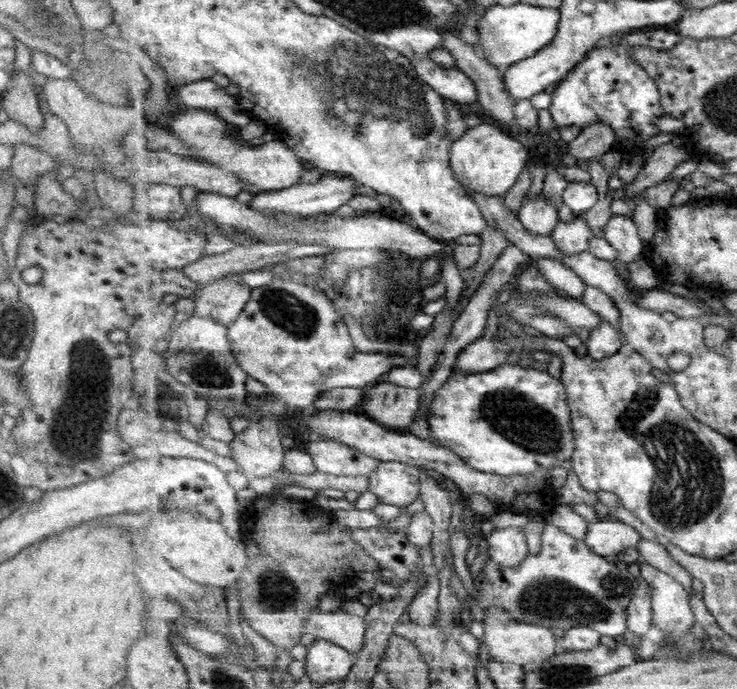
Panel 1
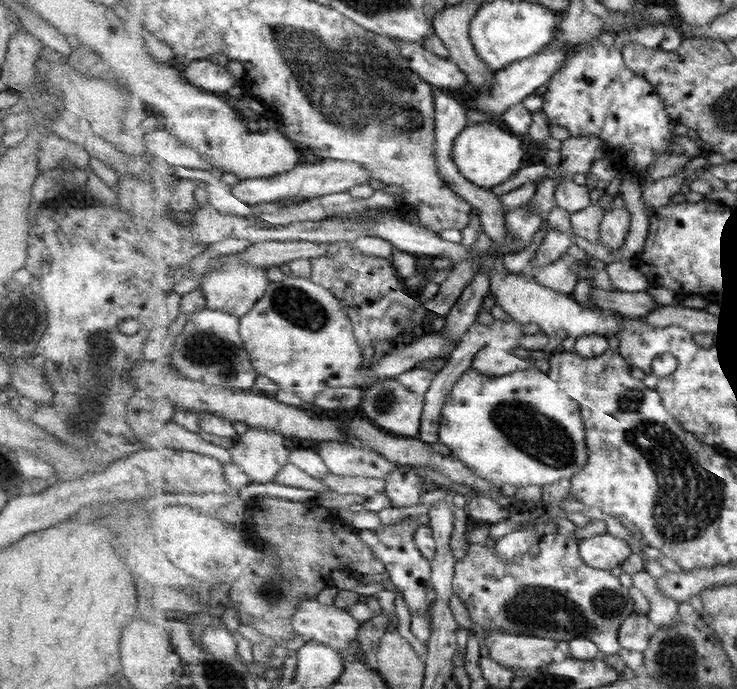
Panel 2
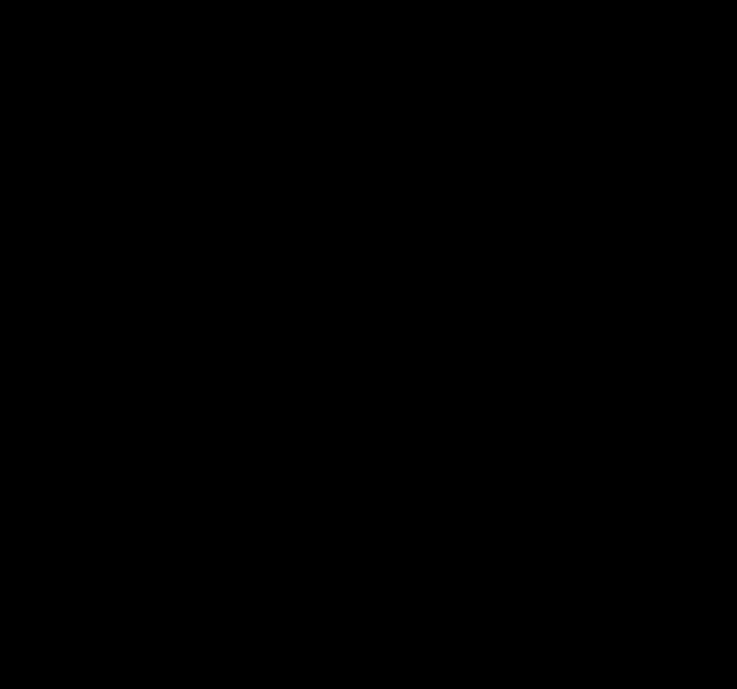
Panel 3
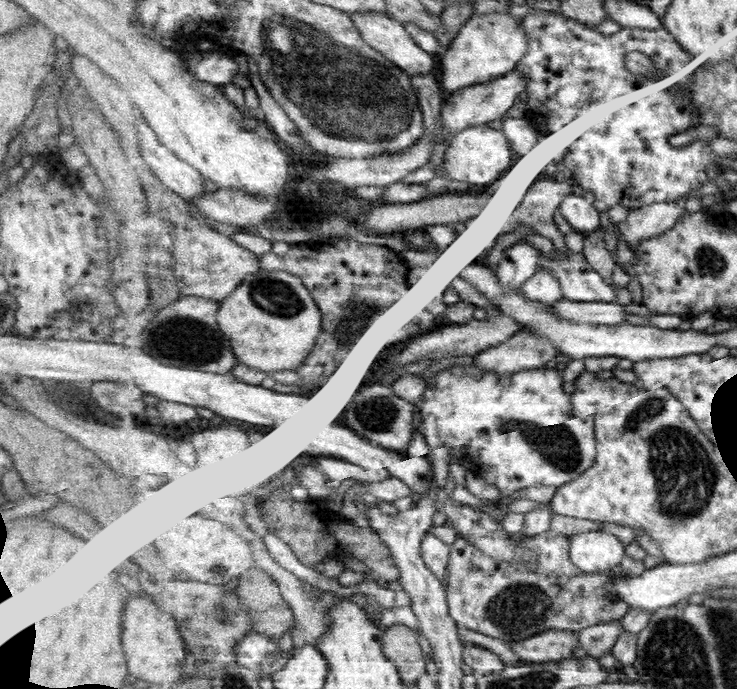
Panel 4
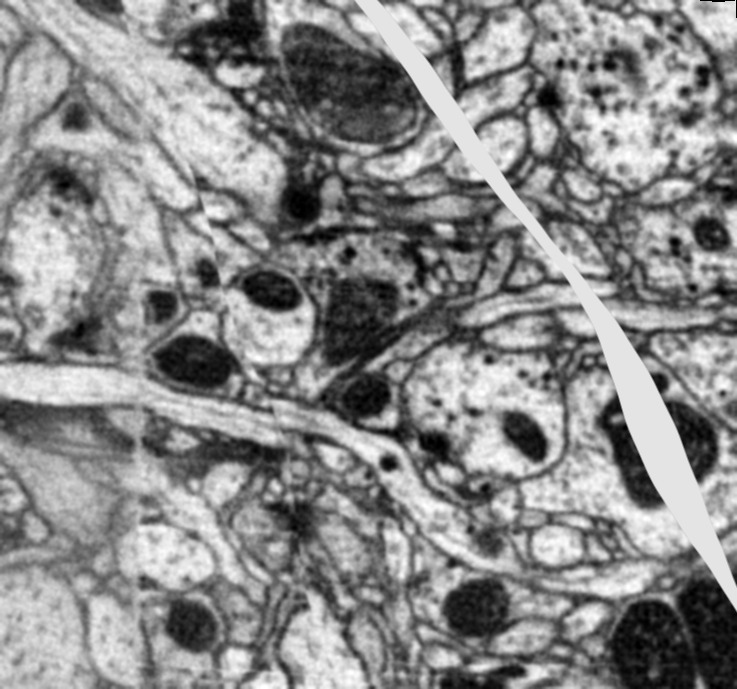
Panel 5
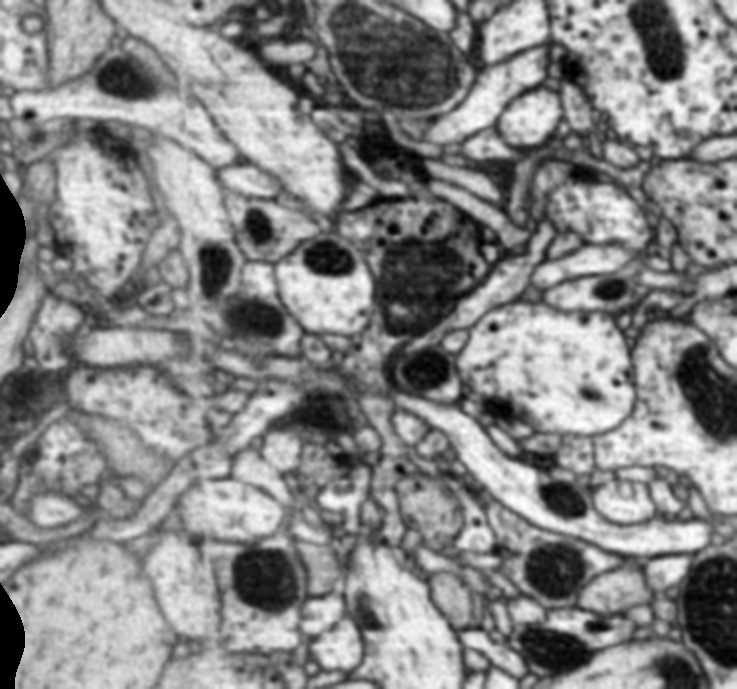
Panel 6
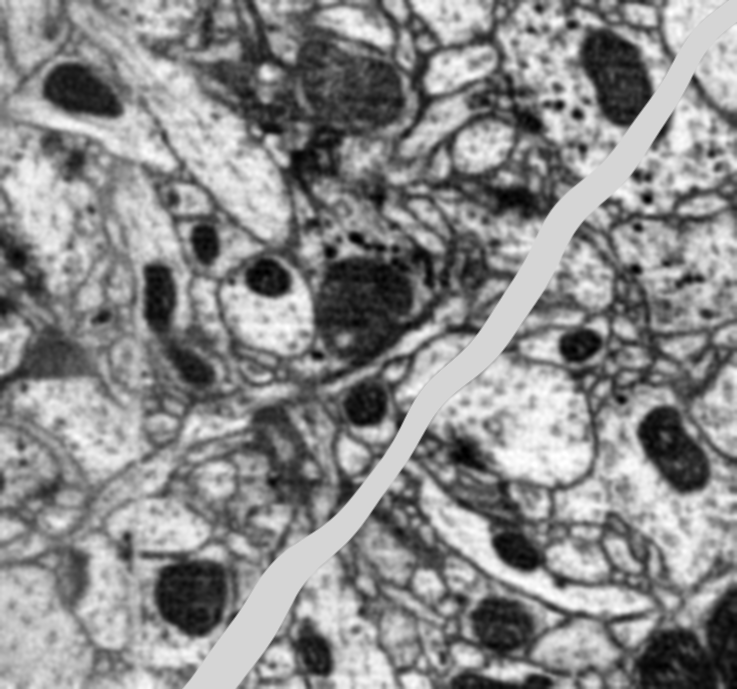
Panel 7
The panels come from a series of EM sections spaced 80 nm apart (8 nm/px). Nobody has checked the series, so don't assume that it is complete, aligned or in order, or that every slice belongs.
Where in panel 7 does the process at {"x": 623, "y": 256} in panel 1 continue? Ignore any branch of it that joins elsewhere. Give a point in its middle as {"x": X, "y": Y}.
{"x": 698, "y": 207}

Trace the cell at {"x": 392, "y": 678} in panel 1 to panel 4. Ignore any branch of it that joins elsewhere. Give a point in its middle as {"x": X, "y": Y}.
{"x": 403, "y": 646}

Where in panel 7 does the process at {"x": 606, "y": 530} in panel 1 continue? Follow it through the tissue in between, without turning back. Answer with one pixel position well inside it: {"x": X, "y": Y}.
{"x": 578, "y": 562}

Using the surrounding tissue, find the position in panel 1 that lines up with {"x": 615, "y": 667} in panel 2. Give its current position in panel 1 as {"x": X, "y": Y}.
{"x": 619, "y": 653}

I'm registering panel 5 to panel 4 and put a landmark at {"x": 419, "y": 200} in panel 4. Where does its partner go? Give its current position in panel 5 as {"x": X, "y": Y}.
{"x": 425, "y": 199}

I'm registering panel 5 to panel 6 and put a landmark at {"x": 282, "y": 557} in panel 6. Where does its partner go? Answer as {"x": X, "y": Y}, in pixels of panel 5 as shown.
{"x": 211, "y": 604}

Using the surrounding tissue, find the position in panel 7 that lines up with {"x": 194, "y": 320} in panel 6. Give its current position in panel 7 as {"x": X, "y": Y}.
{"x": 138, "y": 338}

